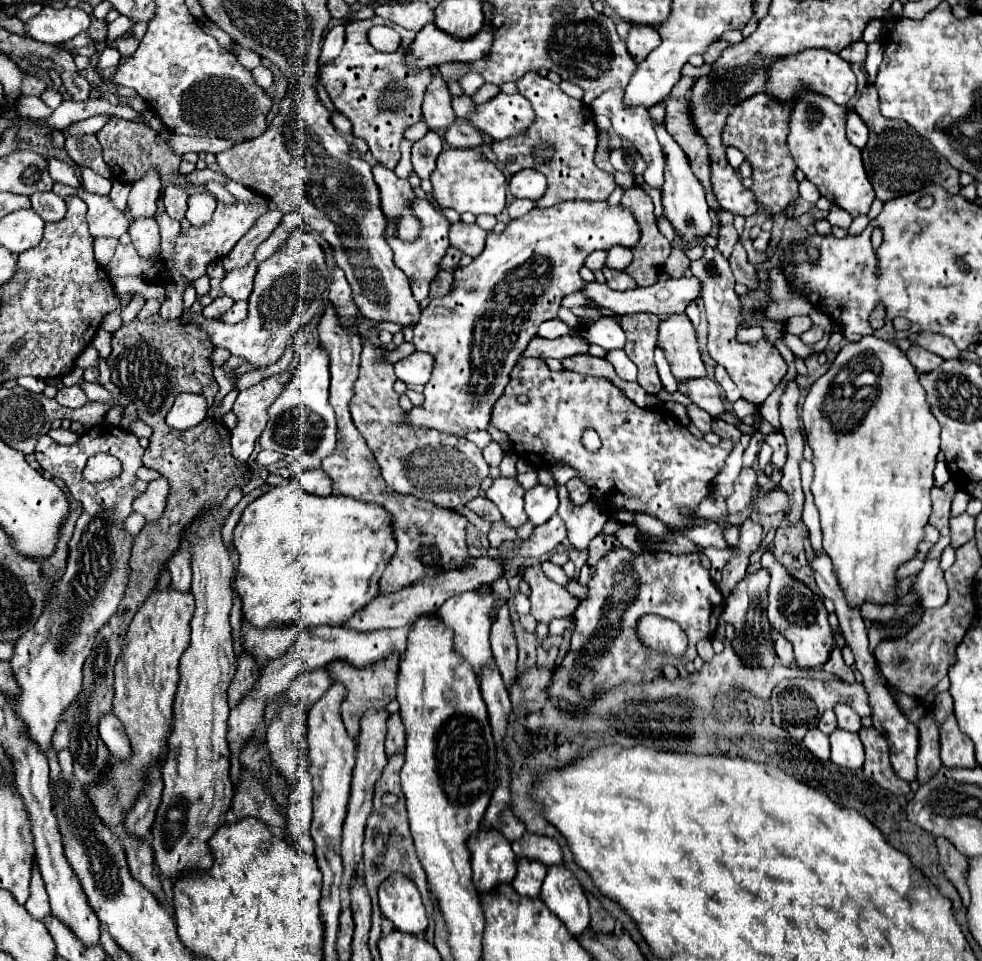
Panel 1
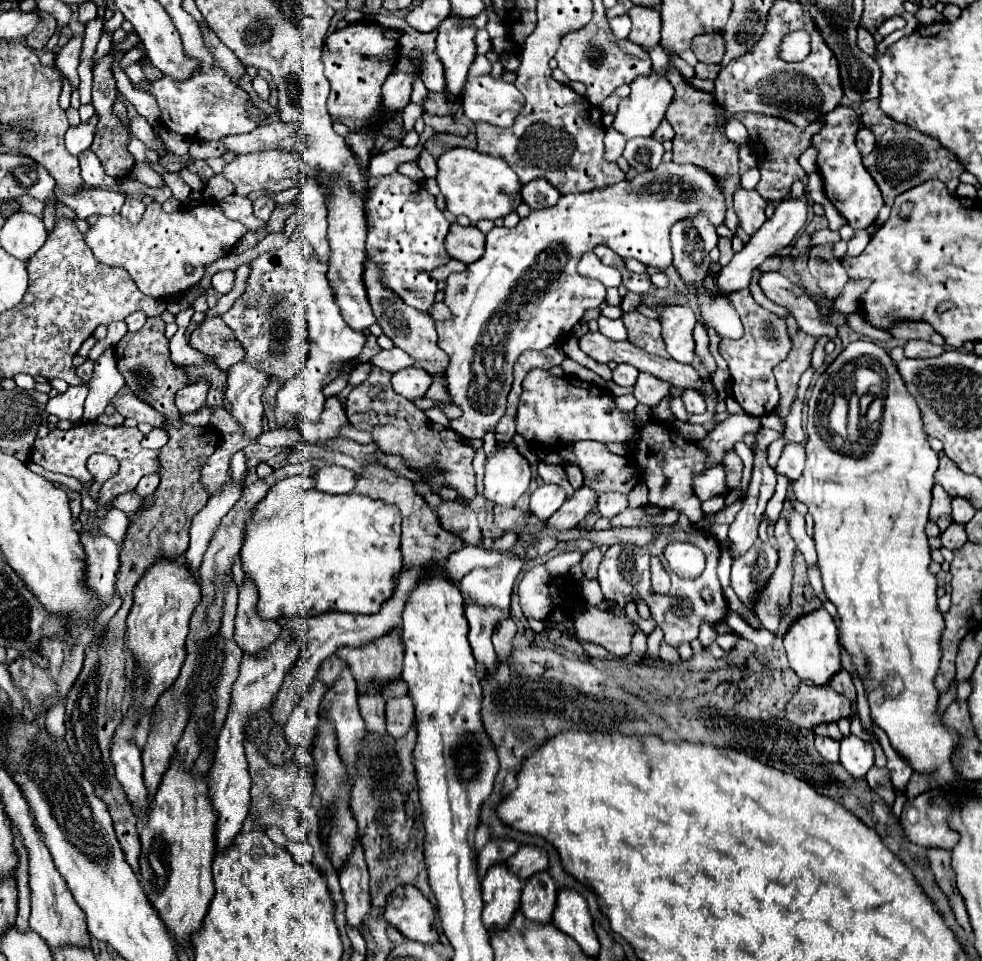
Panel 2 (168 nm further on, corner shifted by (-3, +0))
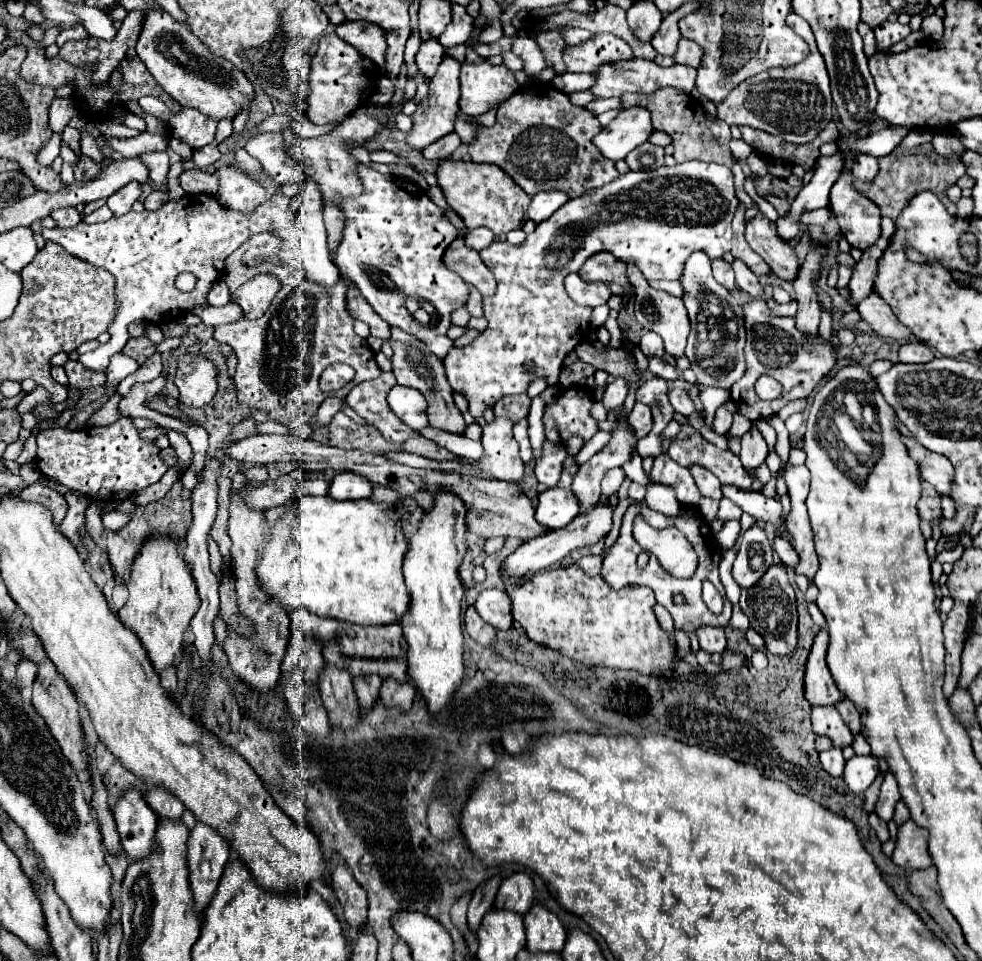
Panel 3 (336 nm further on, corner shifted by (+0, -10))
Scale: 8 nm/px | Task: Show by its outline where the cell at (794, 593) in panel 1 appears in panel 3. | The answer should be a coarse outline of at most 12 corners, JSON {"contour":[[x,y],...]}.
{"contour":[[827,630],[805,664],[803,690],[811,706],[845,698],[827,668]]}

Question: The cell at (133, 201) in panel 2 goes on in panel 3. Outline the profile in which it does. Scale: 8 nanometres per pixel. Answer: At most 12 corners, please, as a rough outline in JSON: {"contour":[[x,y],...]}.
{"contour":[[139,182],[109,196],[113,216],[125,216],[141,194]]}

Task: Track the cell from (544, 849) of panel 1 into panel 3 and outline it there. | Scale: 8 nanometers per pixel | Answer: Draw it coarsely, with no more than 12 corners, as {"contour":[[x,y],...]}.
{"contour":[[515,872],[501,882],[495,904],[527,912],[533,904],[533,880]]}

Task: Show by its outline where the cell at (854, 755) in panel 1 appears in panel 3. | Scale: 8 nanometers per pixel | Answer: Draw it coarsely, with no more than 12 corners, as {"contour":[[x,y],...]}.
{"contour":[[873,756],[845,762],[843,780],[853,794],[871,786],[879,764]]}

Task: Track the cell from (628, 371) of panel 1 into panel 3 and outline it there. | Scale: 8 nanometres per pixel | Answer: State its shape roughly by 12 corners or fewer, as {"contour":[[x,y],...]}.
{"contour":[[617,378],[605,388],[607,410],[621,406],[629,394],[625,378]]}

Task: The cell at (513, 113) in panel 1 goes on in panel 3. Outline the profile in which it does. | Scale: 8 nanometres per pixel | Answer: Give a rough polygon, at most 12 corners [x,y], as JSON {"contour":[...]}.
{"contour":[[465,62],[461,112],[483,116],[517,88],[507,66]]}

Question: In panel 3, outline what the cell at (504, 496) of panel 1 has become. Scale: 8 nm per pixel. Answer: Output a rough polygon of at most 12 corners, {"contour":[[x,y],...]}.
{"contour":[[513,422],[483,428],[485,456],[477,462],[435,460],[431,468],[519,484],[525,466]]}

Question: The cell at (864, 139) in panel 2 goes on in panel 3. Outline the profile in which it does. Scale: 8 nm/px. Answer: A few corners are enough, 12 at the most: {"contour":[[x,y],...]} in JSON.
{"contour":[[859,154],[851,168],[857,180],[873,180],[877,160]]}

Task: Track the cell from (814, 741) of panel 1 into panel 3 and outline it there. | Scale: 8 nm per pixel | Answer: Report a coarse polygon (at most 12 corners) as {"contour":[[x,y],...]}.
{"contour":[[831,748],[819,754],[819,760],[831,776],[843,774],[843,752]]}

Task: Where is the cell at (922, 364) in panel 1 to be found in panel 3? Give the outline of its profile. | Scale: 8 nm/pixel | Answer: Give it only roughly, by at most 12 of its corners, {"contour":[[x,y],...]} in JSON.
{"contour":[[919,340],[899,348],[899,362],[931,362],[935,354]]}

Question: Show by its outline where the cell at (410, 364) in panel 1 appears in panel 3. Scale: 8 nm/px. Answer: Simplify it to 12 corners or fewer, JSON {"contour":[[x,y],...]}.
{"contour":[[397,384],[391,410],[413,430],[429,424],[421,392]]}

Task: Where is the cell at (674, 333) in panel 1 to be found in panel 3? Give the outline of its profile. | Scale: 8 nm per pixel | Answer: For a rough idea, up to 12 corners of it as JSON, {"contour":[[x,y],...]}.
{"contour":[[631,282],[635,318],[663,338],[667,354],[685,354],[683,300]]}

